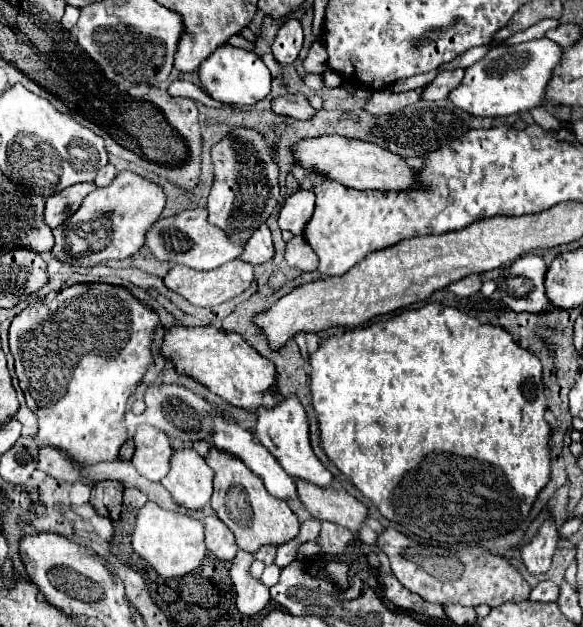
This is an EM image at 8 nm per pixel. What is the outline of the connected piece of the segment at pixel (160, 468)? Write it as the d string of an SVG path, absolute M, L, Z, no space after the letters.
M143 424L135 430L133 442L135 442L135 454L131 460L133 466L147 480L159 482L169 472L169 458L173 454L167 434L155 430L153 426Z

